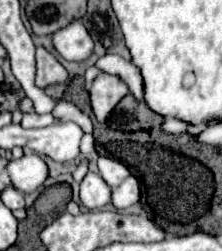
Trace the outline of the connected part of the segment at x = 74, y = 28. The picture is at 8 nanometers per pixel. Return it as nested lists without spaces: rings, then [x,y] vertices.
[[[73,20],[69,26],[61,28],[51,38],[53,38],[55,50],[65,60],[81,62],[81,60],[87,60],[89,54],[93,52],[93,40],[79,20]]]

